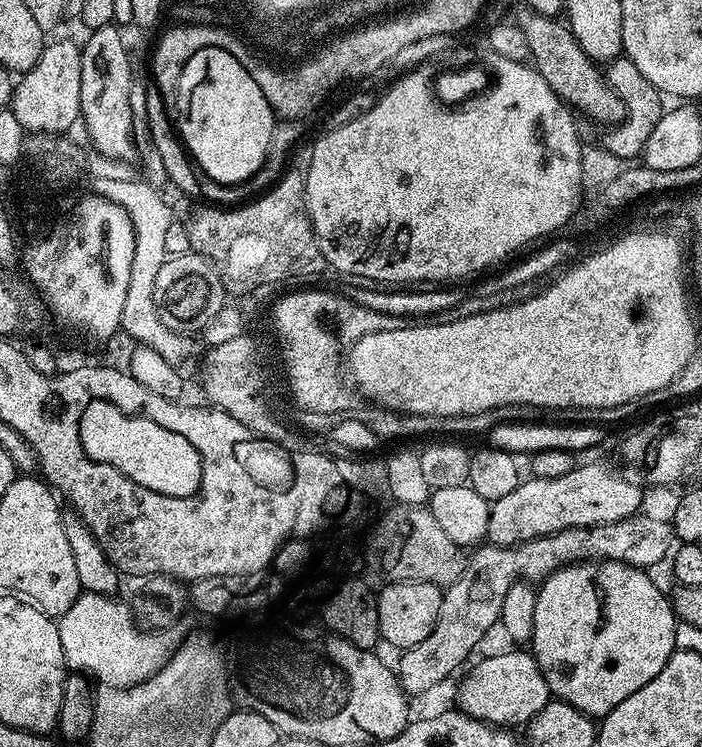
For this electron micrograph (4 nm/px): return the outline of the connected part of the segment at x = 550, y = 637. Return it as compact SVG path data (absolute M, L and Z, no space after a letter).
M603 558L591 562L577 562L557 568L539 585L534 606L534 630L530 641L530 651L536 657L538 666L548 683L548 691L555 699L565 700L567 704L582 710L587 716L602 718L610 710L614 710L614 706L618 706L618 702L626 702L626 698L630 698L630 694L634 694L634 690L642 690L642 686L646 686L646 682L650 682L650 678L654 678L654 674L658 674L658 670L662 670L662 666L666 666L672 653L677 651L675 644L677 625L678 617L672 610L671 599L666 595L665 590L654 586L654 582L650 580L645 569L635 568L633 564L623 564L617 560Z

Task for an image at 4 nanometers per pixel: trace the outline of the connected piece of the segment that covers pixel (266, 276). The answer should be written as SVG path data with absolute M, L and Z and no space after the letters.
M288 170L267 192L257 195L251 202L229 208L203 206L204 208L194 209L192 217L184 224L192 252L212 256L220 264L220 268L223 268L227 286L238 292L268 280L280 286L284 284L283 280L300 280L303 276L322 275L326 272L326 265L316 231L312 228L312 219L308 217L308 204L304 201L304 178L303 171Z

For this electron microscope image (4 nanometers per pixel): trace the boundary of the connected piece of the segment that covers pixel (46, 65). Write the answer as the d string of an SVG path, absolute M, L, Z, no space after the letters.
M56 40L45 43L44 53L29 72L19 77L12 95L12 113L24 127L25 133L65 134L75 119L81 117L82 62L81 45L72 40Z

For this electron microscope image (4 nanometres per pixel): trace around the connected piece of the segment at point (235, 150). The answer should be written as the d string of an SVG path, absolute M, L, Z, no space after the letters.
M206 48L204 50L199 50L198 53L194 54L194 56L186 62L186 66L182 70L180 84L176 88L174 120L178 125L178 136L184 147L190 153L195 167L199 169L199 171L205 172L210 178L217 180L220 184L242 184L244 181L249 180L258 169L264 166L264 159L268 153L270 138L272 137L272 130L274 127L273 110L264 104L263 96L260 96L260 92L258 92L256 86L252 84L252 80L249 80L248 76L245 76L244 69L246 68L242 66L242 62L238 62L238 58L234 58L234 54L230 54L221 48Z

